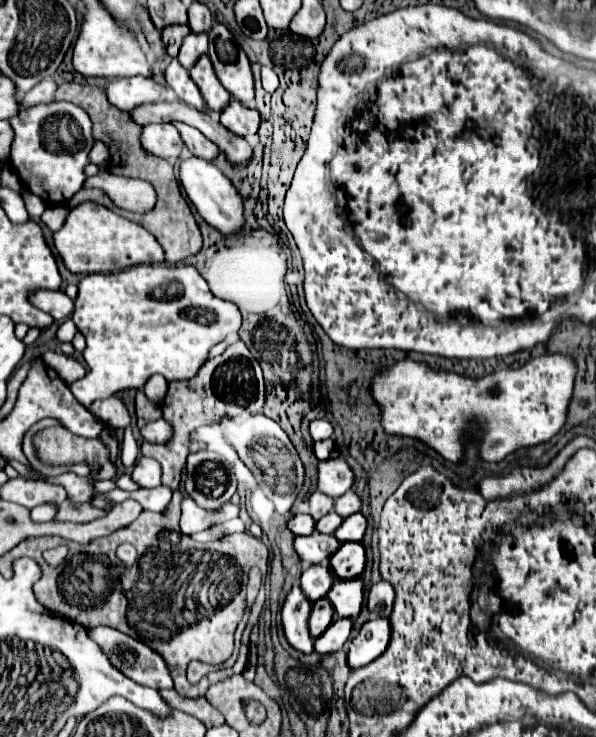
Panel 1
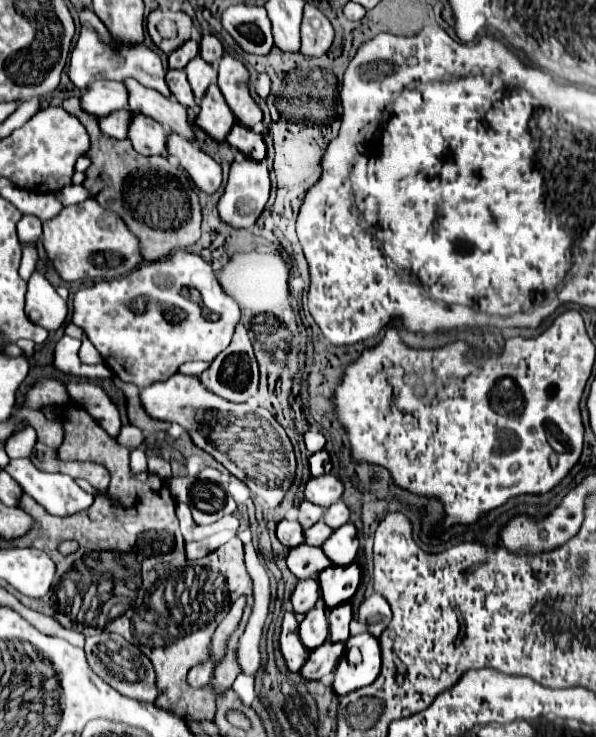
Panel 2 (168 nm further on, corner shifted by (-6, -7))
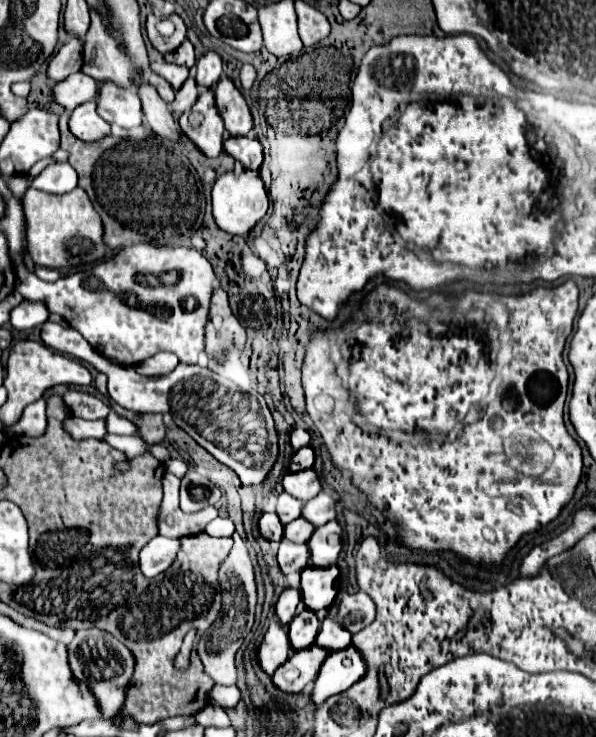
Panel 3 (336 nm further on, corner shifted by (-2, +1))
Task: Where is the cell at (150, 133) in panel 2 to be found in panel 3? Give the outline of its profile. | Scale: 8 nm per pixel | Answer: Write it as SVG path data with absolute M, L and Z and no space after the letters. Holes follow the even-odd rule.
M112 81L100 83L100 95L96 97L96 111L110 125L124 129L142 125L142 103L136 91L118 87Z

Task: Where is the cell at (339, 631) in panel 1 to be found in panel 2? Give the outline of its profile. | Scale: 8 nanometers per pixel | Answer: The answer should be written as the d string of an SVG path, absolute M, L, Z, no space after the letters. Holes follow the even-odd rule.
M322 643L310 653L302 667L302 675L306 679L322 679L330 675L336 669L336 659L340 659L340 655L344 655L344 643Z

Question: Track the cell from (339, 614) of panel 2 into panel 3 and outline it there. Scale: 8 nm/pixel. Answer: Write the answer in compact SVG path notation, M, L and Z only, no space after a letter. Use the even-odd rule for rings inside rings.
M328 617L322 621L322 627L318 631L318 637L316 637L316 645L318 647L324 647L326 651L340 651L344 647L350 645L350 639L352 635L340 627L338 623L330 621Z

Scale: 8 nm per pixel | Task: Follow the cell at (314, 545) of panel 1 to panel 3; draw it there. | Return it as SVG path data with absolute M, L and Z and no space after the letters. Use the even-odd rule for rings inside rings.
M280 541L280 549L278 549L278 565L282 569L284 575L290 575L290 573L300 573L304 567L310 565L310 551L308 551L308 545L302 543L302 545L296 545L296 543L290 543L290 541Z

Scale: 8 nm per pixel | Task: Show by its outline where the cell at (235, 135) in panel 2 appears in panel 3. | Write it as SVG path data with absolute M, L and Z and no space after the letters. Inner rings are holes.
M228 137L224 141L224 153L234 157L244 165L244 169L258 171L262 165L262 145L256 139L248 137Z

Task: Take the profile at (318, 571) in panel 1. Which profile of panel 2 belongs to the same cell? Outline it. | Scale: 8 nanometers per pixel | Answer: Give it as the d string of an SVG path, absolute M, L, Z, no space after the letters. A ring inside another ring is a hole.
M304 579L296 585L292 593L292 607L296 615L308 613L320 599L320 585L316 579Z

